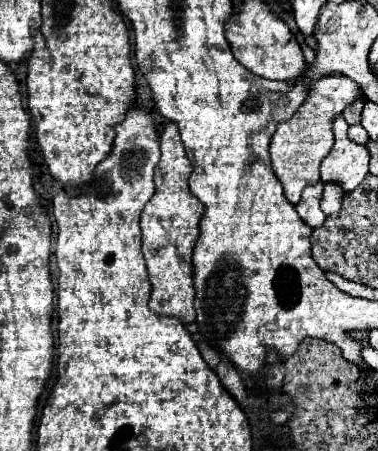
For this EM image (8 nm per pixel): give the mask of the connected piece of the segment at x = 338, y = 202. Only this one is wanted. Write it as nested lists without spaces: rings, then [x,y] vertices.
[[[326,184],[324,186],[324,194],[320,200],[320,208],[324,214],[338,214],[342,208],[342,198],[344,198],[344,190],[338,184]]]

